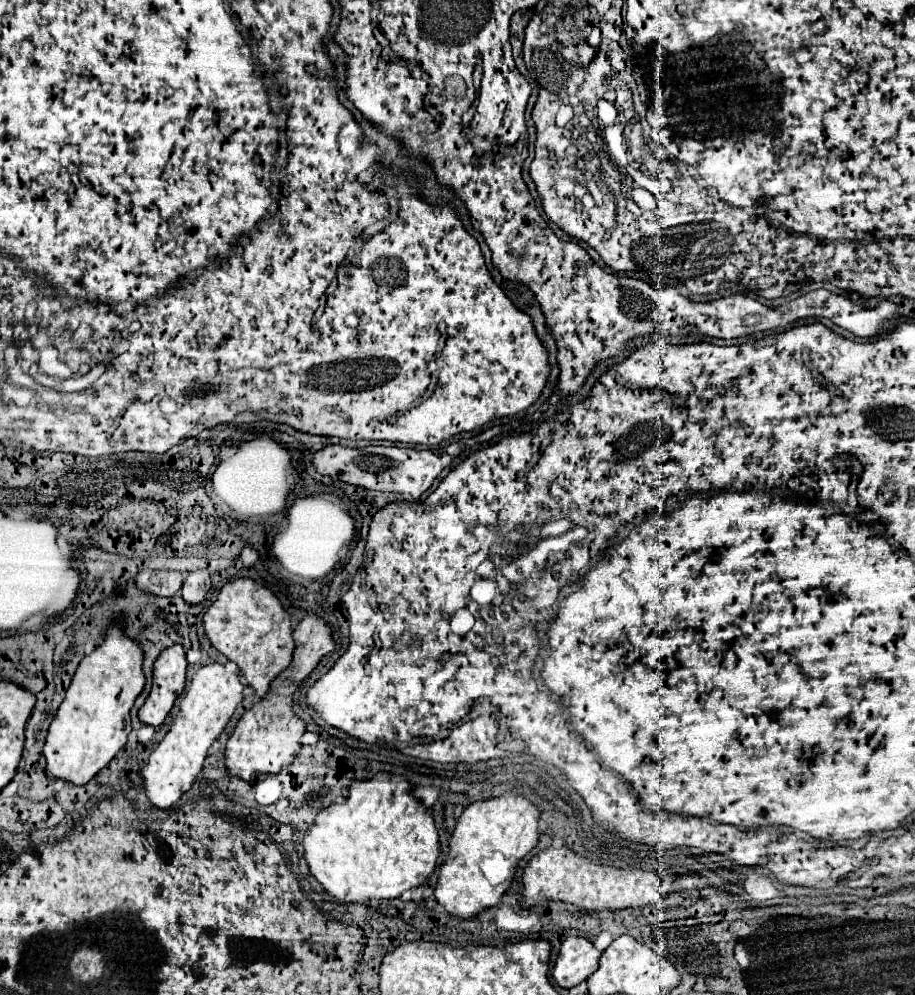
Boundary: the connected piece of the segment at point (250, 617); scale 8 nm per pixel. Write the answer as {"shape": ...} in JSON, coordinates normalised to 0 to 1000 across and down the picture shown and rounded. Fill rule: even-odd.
{"shape":[[[273,581],[254,583],[238,595],[236,605],[223,617],[223,633],[232,649],[260,667],[267,685],[280,693],[282,702],[289,702],[295,685],[319,663],[321,643],[317,619],[293,591]]]}

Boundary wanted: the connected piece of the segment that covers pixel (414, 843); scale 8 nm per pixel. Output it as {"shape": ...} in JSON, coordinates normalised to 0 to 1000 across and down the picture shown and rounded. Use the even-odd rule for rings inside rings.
{"shape":[[[411,778],[400,786],[385,786],[383,800],[376,808],[363,808],[350,814],[343,828],[332,840],[332,864],[339,878],[352,888],[354,896],[367,907],[402,907],[402,905],[428,905],[439,896],[459,890],[477,872],[481,858],[479,836],[468,812],[450,800],[450,790],[439,780]]]}

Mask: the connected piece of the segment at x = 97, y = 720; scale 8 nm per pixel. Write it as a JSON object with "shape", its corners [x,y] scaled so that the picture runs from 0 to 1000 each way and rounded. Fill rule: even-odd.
{"shape":[[[118,637],[101,657],[90,661],[50,738],[46,756],[50,762],[52,782],[92,790],[138,748],[144,734],[142,712],[157,691],[153,669],[153,651],[149,645],[140,645],[136,637]]]}

